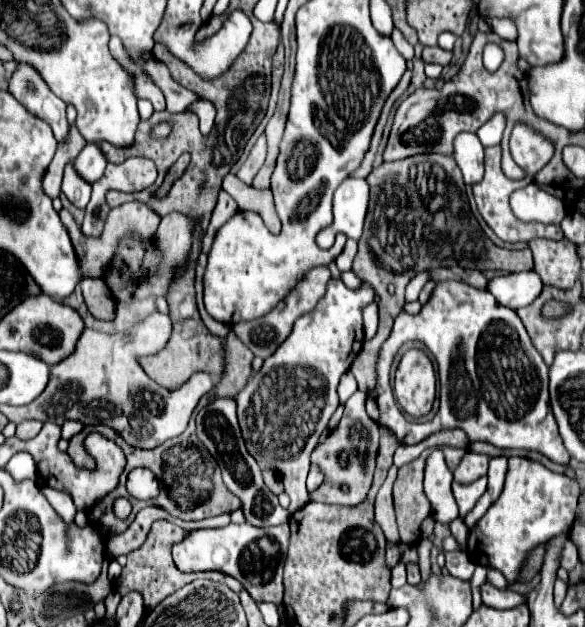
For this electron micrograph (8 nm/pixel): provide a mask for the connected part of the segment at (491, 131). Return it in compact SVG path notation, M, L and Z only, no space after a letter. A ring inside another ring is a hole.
M494 114L484 126L482 130L476 132L476 136L480 138L480 142L484 146L492 146L492 144L500 144L502 132L506 128L506 116L504 114Z

